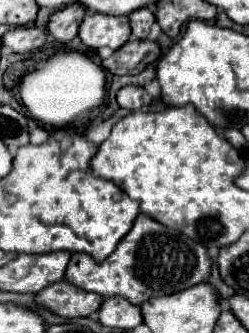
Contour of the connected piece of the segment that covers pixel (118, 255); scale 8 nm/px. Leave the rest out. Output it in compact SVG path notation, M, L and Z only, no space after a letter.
M138 215L130 233L118 243L114 255L96 263L88 255L72 255L64 279L78 289L98 293L102 297L124 297L132 305L140 305L150 297L172 295L208 281L210 255L204 245L188 239L172 227L162 227L158 221Z

